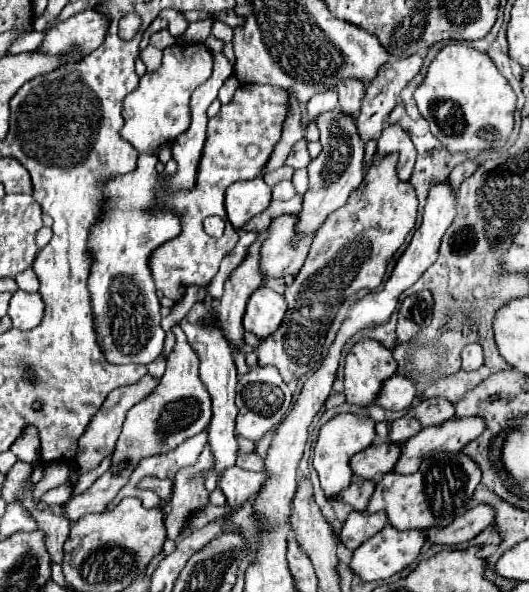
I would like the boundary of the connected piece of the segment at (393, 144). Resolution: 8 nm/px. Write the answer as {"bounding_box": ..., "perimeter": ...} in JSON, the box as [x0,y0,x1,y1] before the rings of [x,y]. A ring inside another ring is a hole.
{"bounding_box":[367,125,417,181],"perimeter":[[[387,125],[383,129],[383,133],[377,141],[377,151],[367,165],[371,165],[379,157],[385,157],[385,155],[391,155],[391,153],[399,153],[397,177],[399,177],[399,181],[407,181],[411,177],[417,151],[415,151],[415,145],[413,145],[409,133],[405,129],[401,129],[399,125],[393,125],[393,127]]]}

